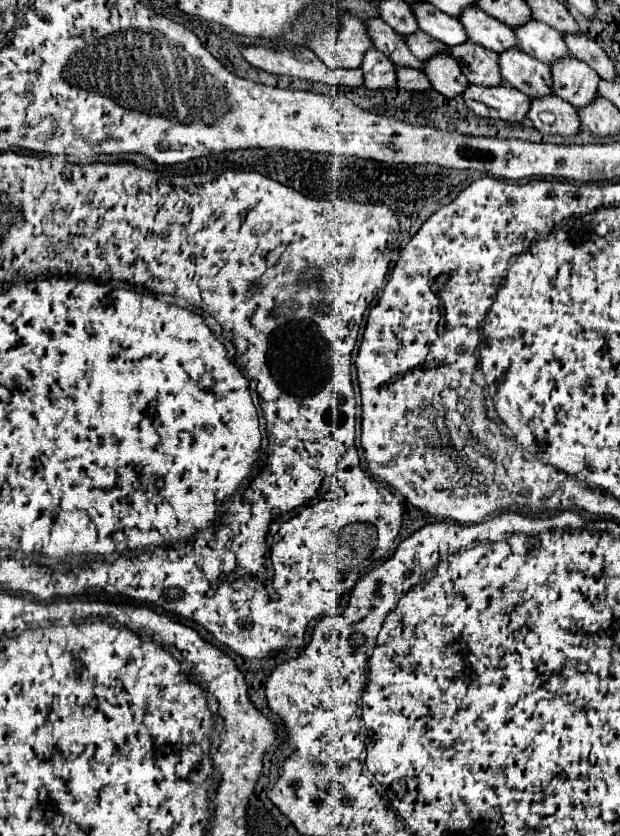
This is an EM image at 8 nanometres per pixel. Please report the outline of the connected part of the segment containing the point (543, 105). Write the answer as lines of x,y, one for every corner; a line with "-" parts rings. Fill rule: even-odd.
545,96
541,100
531,102
531,110
527,118
533,122
533,126
539,132
555,134
555,136
575,136
581,132
581,120
577,114
577,108
573,108
569,102
557,96
-
543,116
553,116
553,124
547,124

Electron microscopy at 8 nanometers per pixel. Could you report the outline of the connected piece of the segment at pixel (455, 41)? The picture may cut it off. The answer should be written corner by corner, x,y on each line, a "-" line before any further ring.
417,2
411,8
417,18
419,30
433,36
435,40
441,40
449,48
459,46
469,40
469,36
465,34
465,28
461,26
459,20
447,16
445,12
437,10
435,6
429,6
429,2

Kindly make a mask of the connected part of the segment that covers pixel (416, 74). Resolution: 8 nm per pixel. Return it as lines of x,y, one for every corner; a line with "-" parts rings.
397,68
397,80
399,80
399,88
409,92
423,92
431,88
431,82
427,80
427,76
421,74
419,70

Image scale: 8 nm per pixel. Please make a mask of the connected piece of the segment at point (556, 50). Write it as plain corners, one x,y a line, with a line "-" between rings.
537,20
515,28
515,36
517,36
519,48
525,54
529,54
529,56
533,56
539,62
545,62
549,66
553,60
561,60
561,58
569,56
563,34
553,30
551,26
537,22

